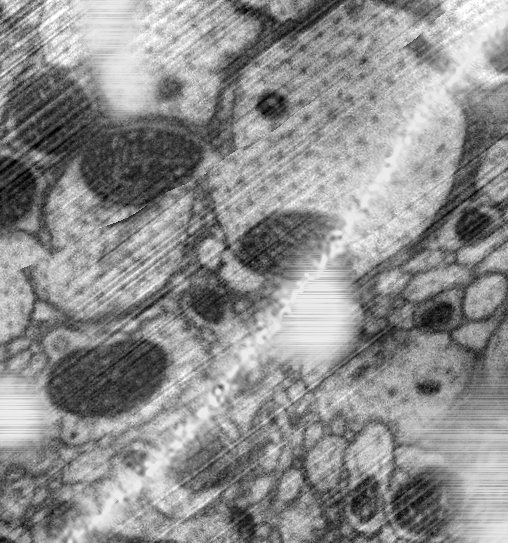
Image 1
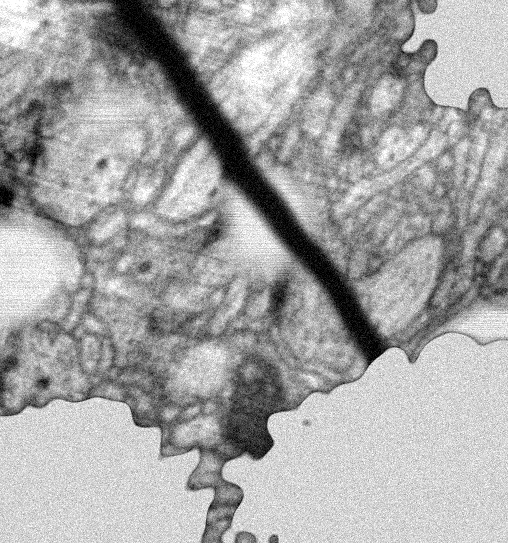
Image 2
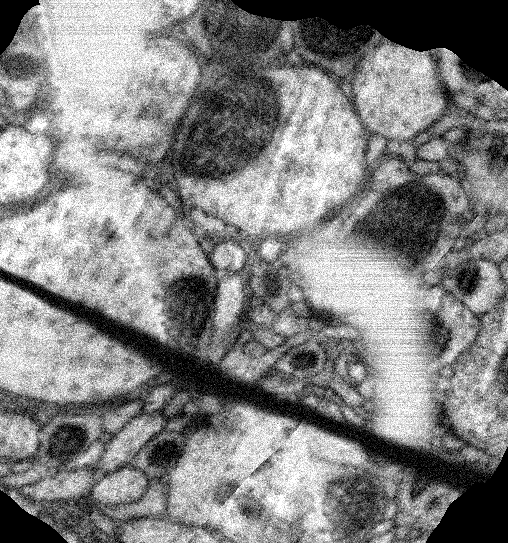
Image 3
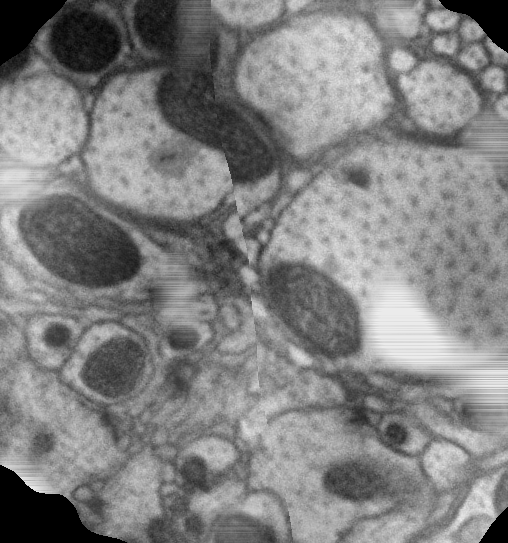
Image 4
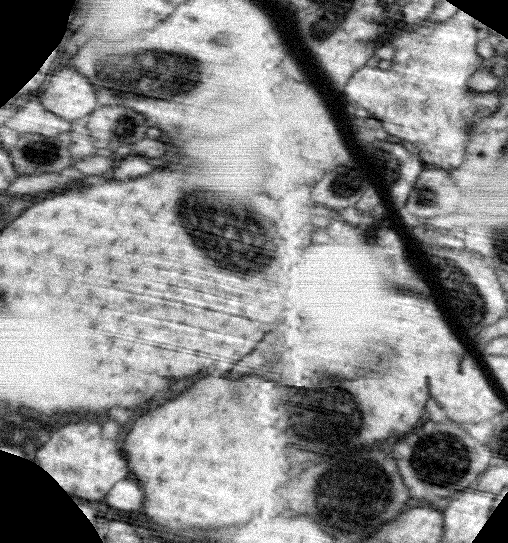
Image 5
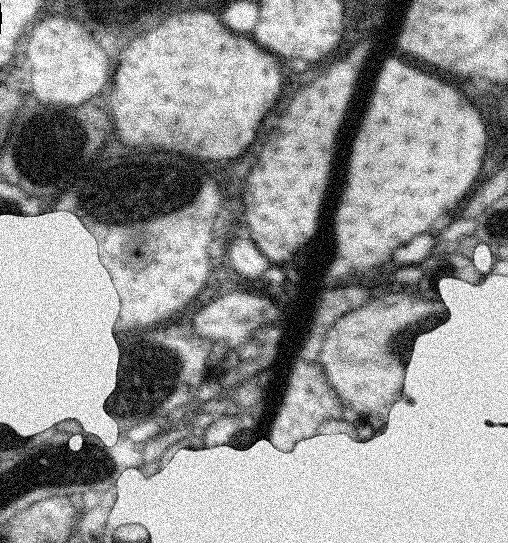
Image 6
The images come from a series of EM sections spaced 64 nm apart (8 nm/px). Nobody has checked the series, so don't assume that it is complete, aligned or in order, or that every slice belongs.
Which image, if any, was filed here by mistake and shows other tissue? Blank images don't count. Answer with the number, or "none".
2

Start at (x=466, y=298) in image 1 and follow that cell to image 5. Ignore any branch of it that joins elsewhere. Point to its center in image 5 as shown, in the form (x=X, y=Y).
(x=70, y=93)

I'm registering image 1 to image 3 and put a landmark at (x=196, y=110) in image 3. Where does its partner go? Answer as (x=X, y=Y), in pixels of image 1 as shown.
(x=148, y=128)

